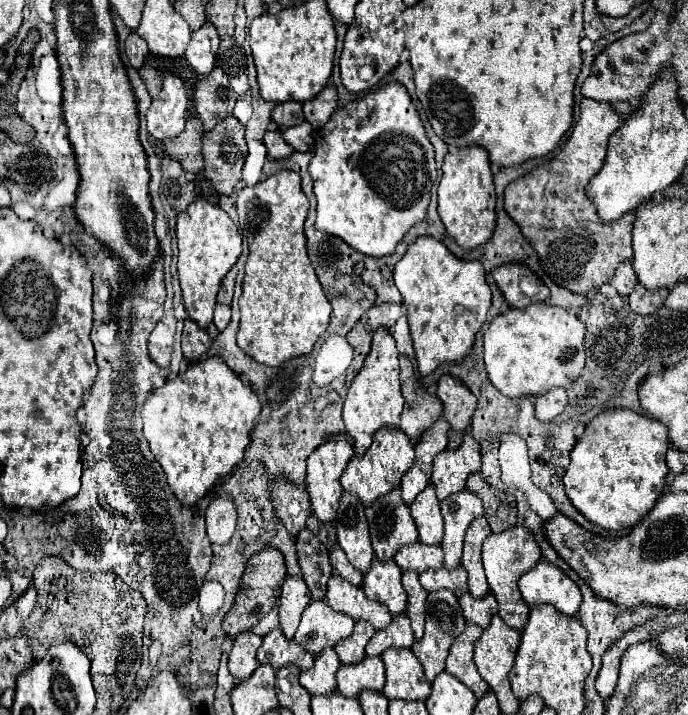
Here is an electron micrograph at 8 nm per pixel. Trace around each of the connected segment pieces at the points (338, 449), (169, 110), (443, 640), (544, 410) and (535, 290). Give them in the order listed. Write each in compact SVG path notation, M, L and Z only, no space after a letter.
M334 436L328 442L324 442L320 448L316 448L310 458L308 458L308 474L306 474L306 488L310 494L310 504L312 512L318 516L320 522L332 522L336 518L336 510L340 504L342 496L342 486L340 486L340 476L344 468L348 466L348 460L354 456L354 448L348 442L346 436Z
M166 76L162 90L146 114L148 134L156 140L174 138L184 130L188 98L184 84L178 76Z
M438 590L438 592L428 594L426 602L428 602L428 606L426 606L426 632L424 632L422 640L414 642L412 652L420 660L424 674L426 674L426 680L432 684L432 680L444 670L448 650L450 650L452 642L460 636L460 632L464 632L466 620L462 616L462 608L458 604L458 598L452 596L452 592L448 592L448 590Z
M552 388L544 396L536 398L536 418L540 422L552 422L558 414L564 412L568 396L564 388Z
M506 264L494 268L492 276L504 294L504 300L512 308L526 308L530 304L544 302L550 296L550 290L524 264Z

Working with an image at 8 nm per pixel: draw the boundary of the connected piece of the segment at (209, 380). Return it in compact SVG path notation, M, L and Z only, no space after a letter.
M204 358L188 366L186 372L168 380L162 388L156 388L144 408L144 436L150 444L152 454L160 462L168 486L182 506L194 506L206 492L210 492L218 478L232 472L232 468L242 460L244 448L250 442L250 434L260 416L260 400L250 386L246 386L220 358Z

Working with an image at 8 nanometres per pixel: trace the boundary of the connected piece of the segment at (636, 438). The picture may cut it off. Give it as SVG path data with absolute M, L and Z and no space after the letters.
M614 408L614 410L606 410L606 412L602 412L602 414L598 414L588 426L586 426L586 430L584 430L584 434L582 434L582 438L580 438L580 442L576 442L576 446L574 446L574 450L570 452L570 458L572 458L572 464L570 464L570 468L566 470L566 474L564 474L564 488L566 488L566 496L570 498L570 502L576 506L576 510L586 518L586 520L590 520L592 524L596 524L596 526L600 526L600 528L606 528L606 530L624 530L624 528L630 528L630 526L634 526L634 524L638 524L652 508L654 508L654 504L656 504L656 500L660 498L660 494L662 494L662 488L664 488L664 478L666 478L666 474L668 474L668 466L666 466L666 460L664 460L664 456L666 456L666 450L668 450L668 446L670 446L670 442L668 442L668 428L664 426L664 424L660 424L658 420L654 420L654 418L648 418L648 416L644 416L644 414L638 414L638 412L634 412L634 410L626 410L626 408Z

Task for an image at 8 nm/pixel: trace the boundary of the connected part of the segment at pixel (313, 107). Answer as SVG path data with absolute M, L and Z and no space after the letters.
M326 86L314 100L306 102L302 112L304 112L304 118L308 124L312 124L314 130L322 128L332 112L336 110L336 104L338 104L338 96L336 96L336 88L334 86Z

